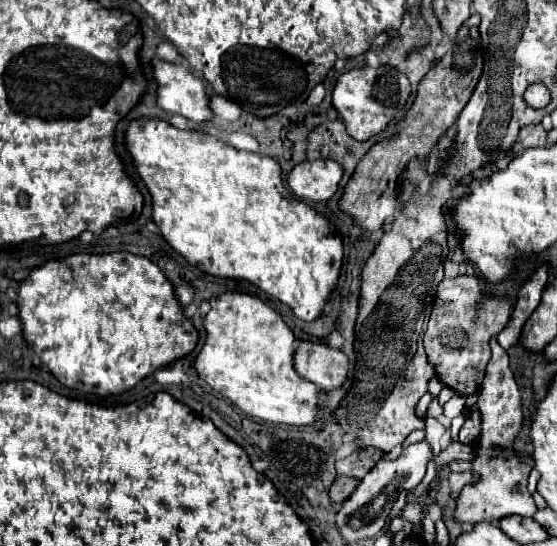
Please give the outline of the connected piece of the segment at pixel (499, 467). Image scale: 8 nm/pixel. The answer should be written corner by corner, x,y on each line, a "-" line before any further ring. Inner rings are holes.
493,338
489,370
485,372
475,404
481,412
481,434
475,444
475,458
471,466
473,466
473,474
479,480
465,484
459,496
455,498
455,520
465,524
465,522
483,522
483,520
497,522
499,518
511,516
511,514
533,516
537,506
533,502
531,492
527,490
527,478
529,478
531,466
521,462
521,458
515,456
515,450
513,450
513,444
519,432
523,430
523,422
525,422
523,408
521,408
521,390
509,368
509,354
497,342
497,338

